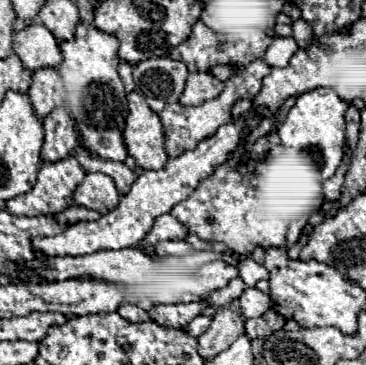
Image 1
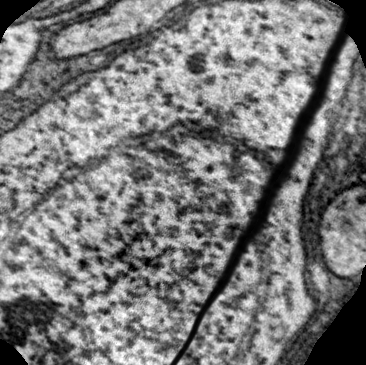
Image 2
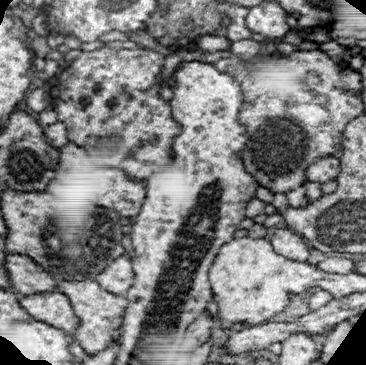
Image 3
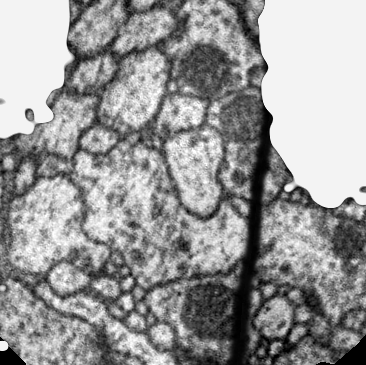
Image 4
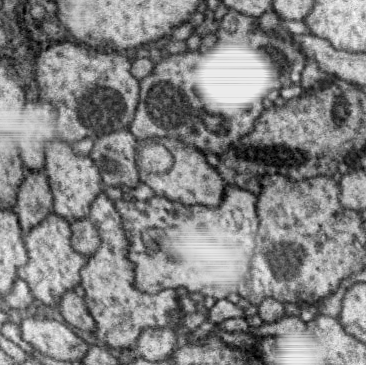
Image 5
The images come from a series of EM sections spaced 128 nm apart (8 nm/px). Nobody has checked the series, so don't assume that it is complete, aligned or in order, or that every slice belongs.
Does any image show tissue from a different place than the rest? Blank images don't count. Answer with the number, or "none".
2

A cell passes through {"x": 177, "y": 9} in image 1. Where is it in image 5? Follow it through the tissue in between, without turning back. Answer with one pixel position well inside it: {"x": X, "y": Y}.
{"x": 95, "y": 94}

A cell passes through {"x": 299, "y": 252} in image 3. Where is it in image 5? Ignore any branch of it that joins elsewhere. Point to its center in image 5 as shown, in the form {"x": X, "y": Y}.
{"x": 156, "y": 345}

